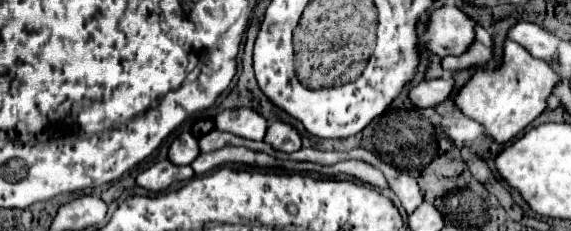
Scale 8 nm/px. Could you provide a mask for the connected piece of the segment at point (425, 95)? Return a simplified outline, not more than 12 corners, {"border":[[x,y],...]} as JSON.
{"border":[[450,79],[422,81],[408,89],[416,107],[432,107],[452,91]]}

